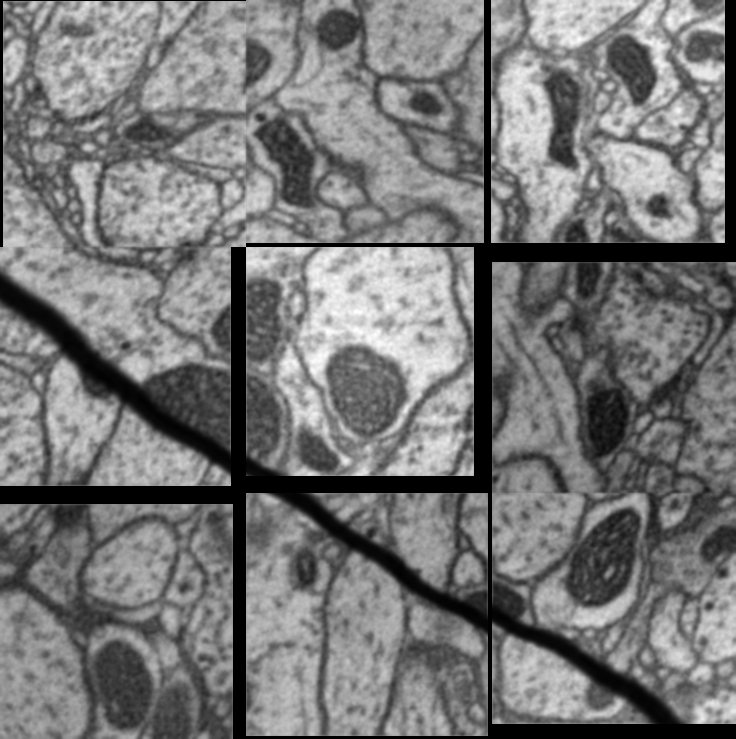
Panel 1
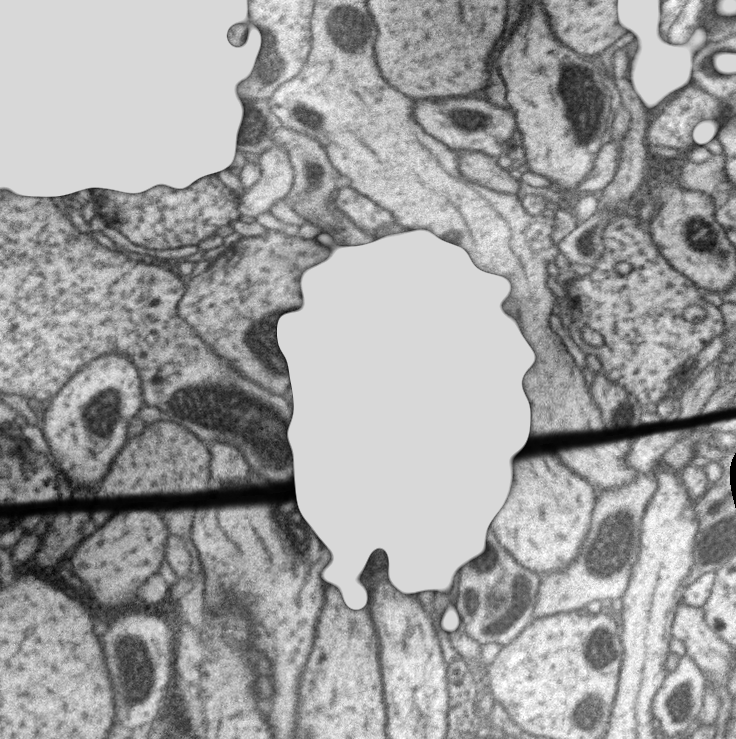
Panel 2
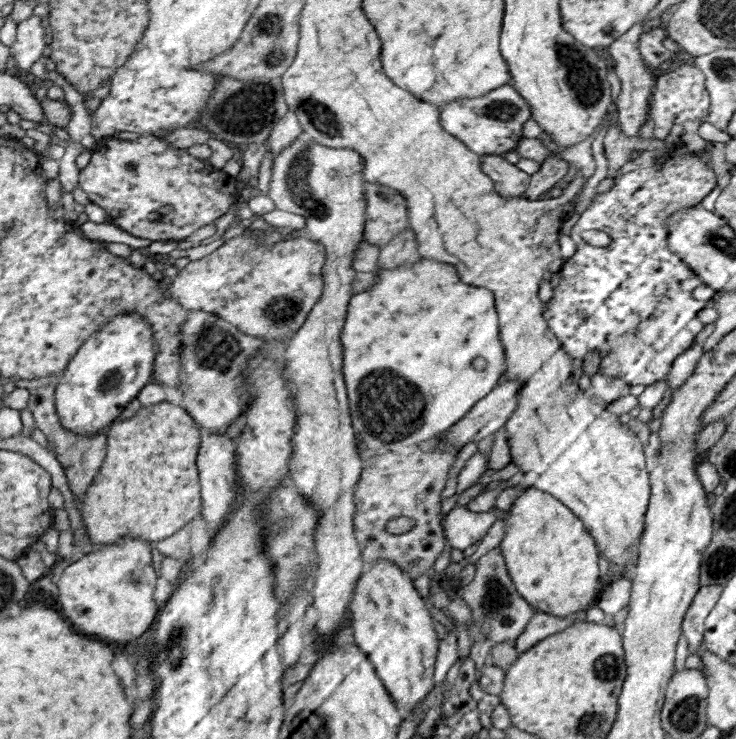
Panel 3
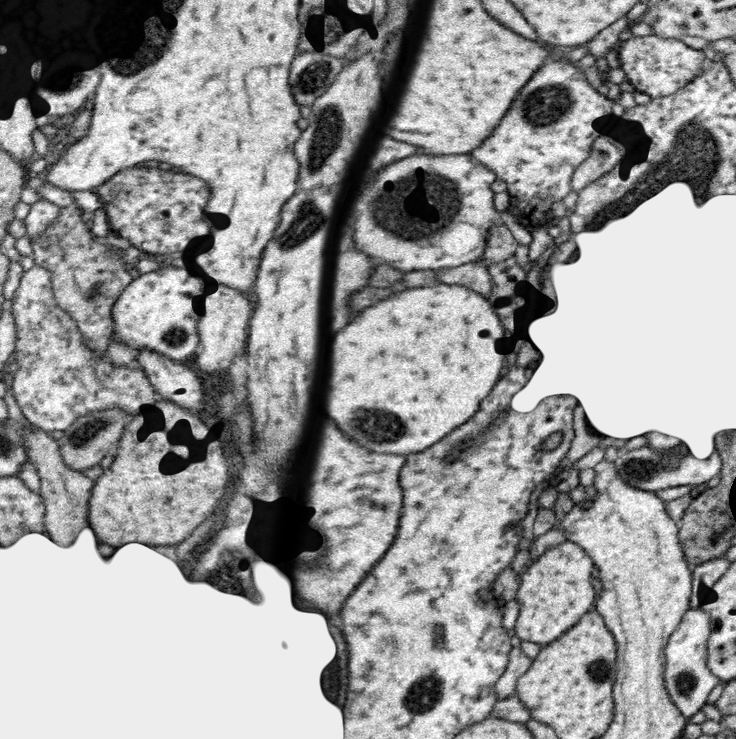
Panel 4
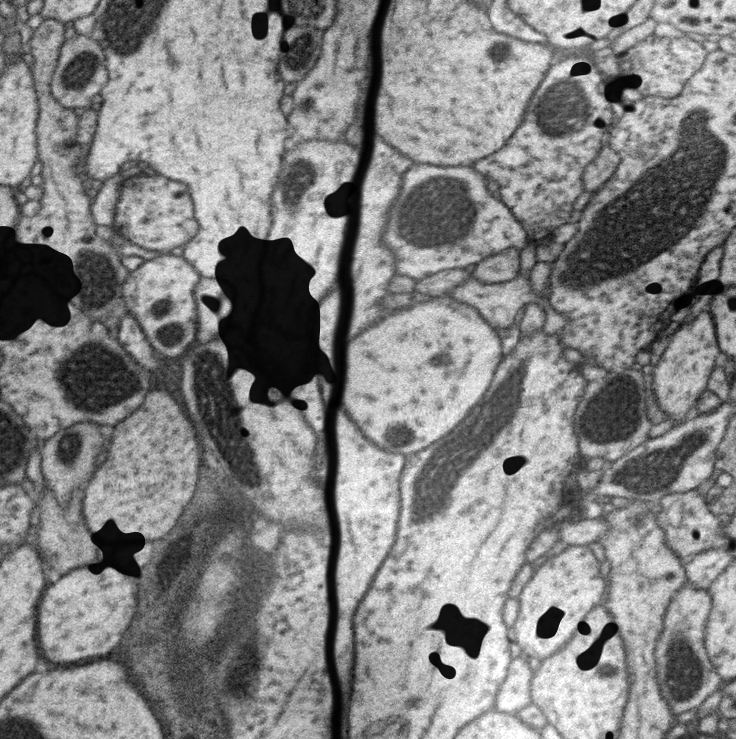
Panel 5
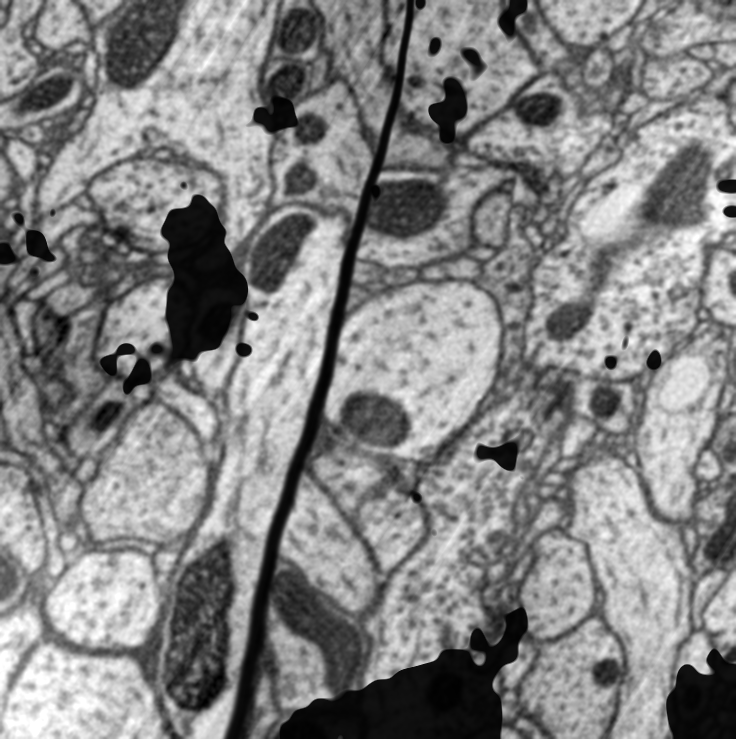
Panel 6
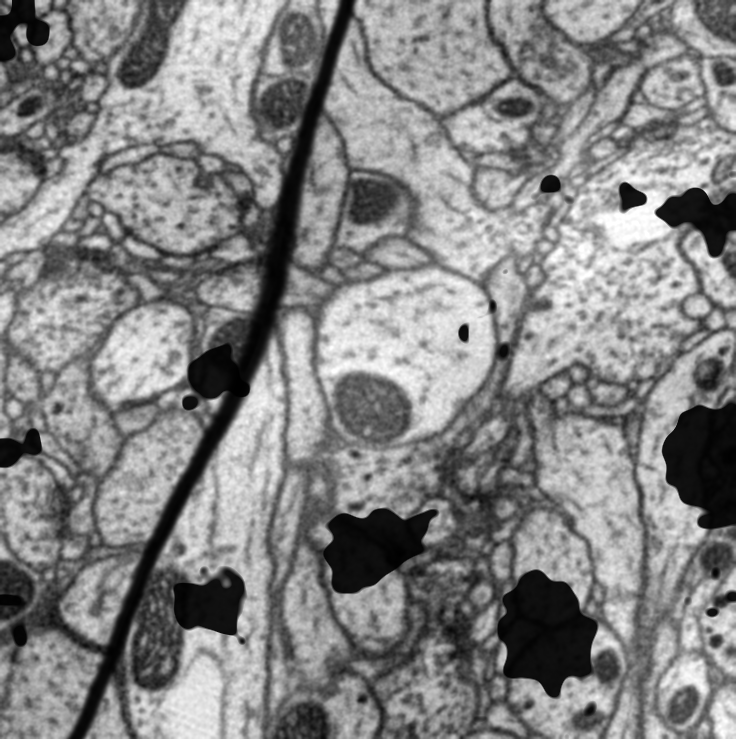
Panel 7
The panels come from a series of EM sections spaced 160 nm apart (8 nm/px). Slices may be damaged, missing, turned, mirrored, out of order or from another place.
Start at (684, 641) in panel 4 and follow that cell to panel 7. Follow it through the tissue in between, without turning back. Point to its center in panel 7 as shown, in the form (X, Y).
(683, 690)

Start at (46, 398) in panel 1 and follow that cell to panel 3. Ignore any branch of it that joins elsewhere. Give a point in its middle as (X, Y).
(117, 362)

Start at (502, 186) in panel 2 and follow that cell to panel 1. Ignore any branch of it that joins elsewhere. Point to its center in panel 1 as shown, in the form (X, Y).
(438, 150)

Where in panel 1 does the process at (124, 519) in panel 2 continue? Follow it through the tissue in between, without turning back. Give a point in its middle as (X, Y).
(133, 568)

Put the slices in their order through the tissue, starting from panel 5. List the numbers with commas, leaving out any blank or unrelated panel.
5, 4, 6, 7, 3, 2, 1

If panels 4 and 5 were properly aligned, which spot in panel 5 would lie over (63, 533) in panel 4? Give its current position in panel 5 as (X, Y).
(58, 530)

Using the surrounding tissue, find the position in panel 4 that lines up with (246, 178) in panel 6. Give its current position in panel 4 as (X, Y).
(258, 182)

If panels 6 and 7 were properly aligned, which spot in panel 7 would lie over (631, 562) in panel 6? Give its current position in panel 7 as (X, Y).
(629, 561)

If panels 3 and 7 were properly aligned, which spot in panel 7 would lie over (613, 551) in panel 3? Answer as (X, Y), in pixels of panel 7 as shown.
(606, 548)

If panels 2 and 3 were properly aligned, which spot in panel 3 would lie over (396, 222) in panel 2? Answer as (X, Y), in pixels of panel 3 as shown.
(395, 212)

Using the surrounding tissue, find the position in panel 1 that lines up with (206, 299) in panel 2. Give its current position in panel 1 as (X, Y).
(176, 296)

